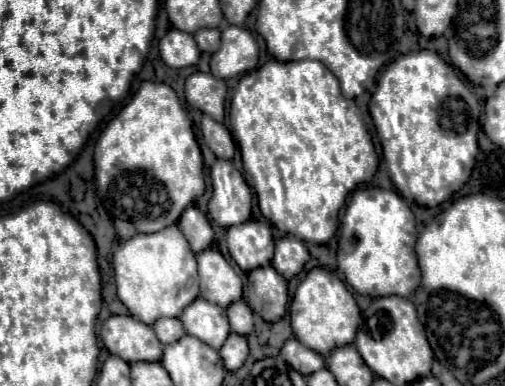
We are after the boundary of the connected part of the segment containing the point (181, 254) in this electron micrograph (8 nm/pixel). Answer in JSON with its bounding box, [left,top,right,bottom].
[113,224,199,326]

